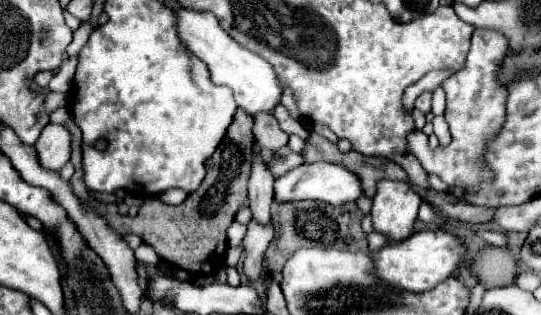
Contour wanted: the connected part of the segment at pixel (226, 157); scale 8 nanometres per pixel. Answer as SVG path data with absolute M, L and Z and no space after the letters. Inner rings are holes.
M236 109L234 119L232 119L222 143L216 147L214 155L208 159L208 173L206 173L202 185L194 193L190 193L184 203L166 205L160 199L146 199L136 217L120 215L116 211L114 203L98 203L98 201L86 199L86 185L82 179L84 171L82 171L82 157L80 157L82 133L74 125L74 121L64 121L62 125L72 135L70 161L76 169L76 173L70 177L70 187L72 187L74 195L82 203L86 203L90 209L100 213L114 231L118 231L122 235L134 233L134 235L142 237L144 243L154 247L154 251L158 253L158 257L162 261L166 261L174 267L180 267L184 271L190 271L190 273L208 275L224 263L224 253L228 249L226 231L228 231L230 223L234 221L234 213L238 211L238 207L248 205L246 185L250 179L250 163L252 163L252 117L250 115L246 115L242 109Z

